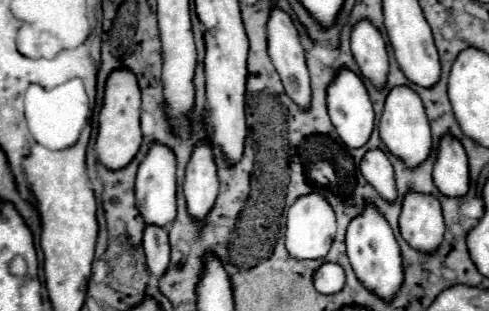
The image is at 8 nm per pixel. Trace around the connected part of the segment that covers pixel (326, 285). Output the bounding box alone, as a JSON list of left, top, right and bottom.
[313,262,345,294]

